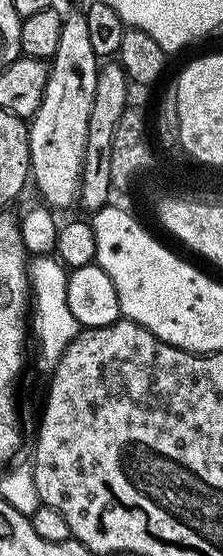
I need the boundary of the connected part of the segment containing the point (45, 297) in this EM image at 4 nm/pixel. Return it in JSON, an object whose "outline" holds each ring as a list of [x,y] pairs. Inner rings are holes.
{"outline":[[[54,255],[31,256],[27,270],[29,281],[29,332],[39,343],[39,360],[47,367],[54,369],[56,362],[65,354],[69,342],[81,331],[77,318],[73,318],[73,310],[69,310],[67,285],[69,273],[63,269],[64,265],[56,260]]]}

